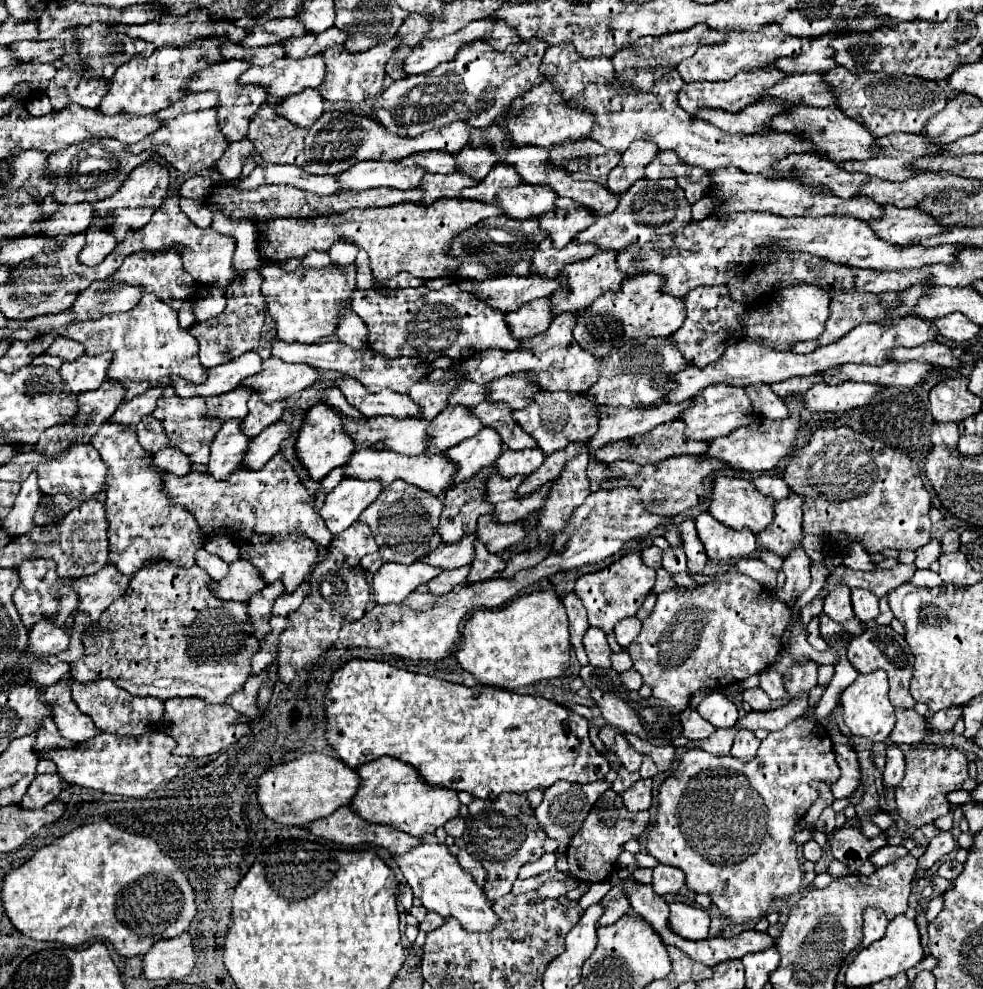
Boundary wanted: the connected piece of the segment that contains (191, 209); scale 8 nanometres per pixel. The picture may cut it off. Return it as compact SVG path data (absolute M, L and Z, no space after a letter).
M180 198L180 208L190 218L192 224L196 224L196 226L210 226L210 210L204 204L200 204L196 200Z

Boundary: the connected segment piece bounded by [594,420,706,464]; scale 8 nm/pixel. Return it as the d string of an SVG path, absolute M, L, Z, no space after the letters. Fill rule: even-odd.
M672 420L672 422L666 422L666 424L656 426L654 430L646 432L646 434L640 434L640 436L634 436L634 438L626 438L626 440L620 440L620 442L614 442L612 446L606 446L604 450L598 450L594 454L594 458L600 460L600 462L608 462L608 464L610 462L616 462L616 460L630 460L630 462L636 462L636 464L656 464L656 462L662 462L666 458L682 456L682 454L700 456L702 450L706 450L706 442L696 442L692 438L686 438L684 436L684 422Z

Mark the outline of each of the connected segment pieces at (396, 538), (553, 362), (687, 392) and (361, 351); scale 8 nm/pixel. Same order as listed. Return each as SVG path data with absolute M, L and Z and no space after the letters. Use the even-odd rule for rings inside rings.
M392 482L388 488L380 492L380 496L360 514L360 520L370 526L380 550L376 554L368 554L362 558L362 568L374 574L386 562L412 564L420 560L428 550L434 550L440 544L440 536L436 534L436 526L442 514L442 500L432 496L430 492L416 488L406 482Z
M578 314L556 316L544 334L522 340L518 350L482 350L480 354L466 358L458 366L456 378L472 380L476 384L488 384L506 374L528 372L528 378L546 392L556 392L556 390L568 390L568 392L578 392L578 394L586 392L590 386L598 382L600 362L592 358L592 354L576 346L576 340L572 336L572 326L576 324L576 318Z
M906 316L900 318L896 326L880 326L880 324L860 324L856 326L852 332L848 332L846 336L842 336L840 340L836 340L834 344L822 346L816 352L810 354L780 354L778 350L768 350L768 346L756 344L756 342L748 342L748 338L742 338L740 342L728 346L728 350L712 364L704 366L704 368L696 368L696 366L686 366L682 370L678 370L676 374L670 374L672 382L676 382L676 388L672 392L668 392L664 396L662 402L670 402L670 404L680 404L690 400L694 394L700 392L700 388L712 384L712 382L726 382L732 386L750 386L750 384L772 384L772 382L780 382L792 376L808 376L808 374L816 374L820 370L828 370L830 366L840 366L846 362L854 362L854 364L884 364L888 358L884 358L884 354L888 354L888 350L896 348L896 346L904 346L904 348L914 348L924 344L926 340L936 340L936 330L932 330L930 322L918 320L914 316Z
M276 338L272 340L272 354L278 356L284 362L304 362L312 368L318 370L334 370L338 374L346 374L356 378L358 382L362 382L366 386L366 390L380 392L382 388L390 388L398 394L408 394L410 386L414 382L418 382L420 376L426 376L426 362L416 360L416 358L384 358L382 354L376 354L370 346L366 348L352 348L340 340L332 340L332 342L320 342L320 344L300 344L300 342L292 342L292 344L284 344L284 342L276 342Z

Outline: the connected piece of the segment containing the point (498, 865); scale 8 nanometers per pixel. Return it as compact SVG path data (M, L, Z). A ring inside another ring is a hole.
M500 794L496 800L472 800L468 804L468 818L464 830L468 854L478 860L486 870L484 894L488 900L498 900L512 890L518 870L526 862L534 862L544 854L544 840L548 838L538 824L526 794Z

